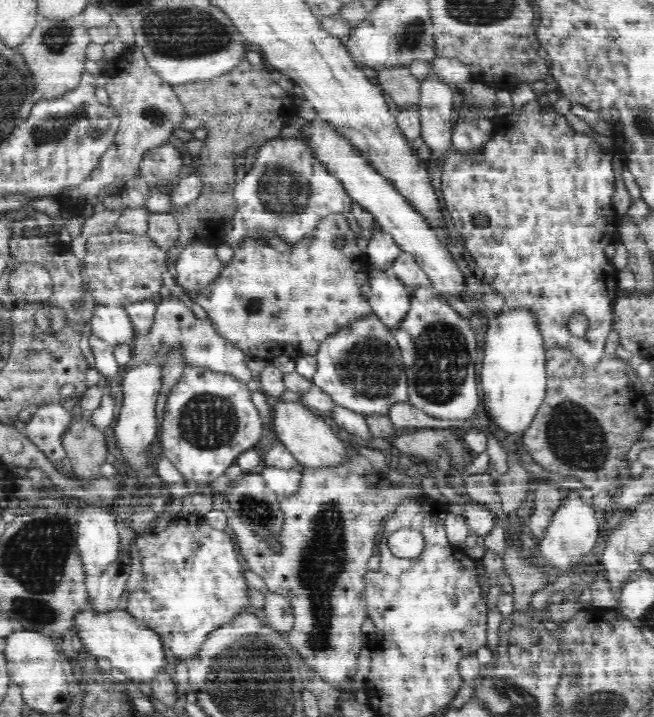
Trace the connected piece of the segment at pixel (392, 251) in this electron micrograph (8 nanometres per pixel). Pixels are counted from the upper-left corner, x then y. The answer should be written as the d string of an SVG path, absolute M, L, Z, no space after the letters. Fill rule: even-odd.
M377 230L369 233L369 241L364 254L376 268L387 271L402 251L390 233Z

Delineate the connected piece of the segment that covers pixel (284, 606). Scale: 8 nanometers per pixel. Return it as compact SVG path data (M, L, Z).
M267 591L264 596L264 620L270 627L289 634L294 624L293 605L283 593Z

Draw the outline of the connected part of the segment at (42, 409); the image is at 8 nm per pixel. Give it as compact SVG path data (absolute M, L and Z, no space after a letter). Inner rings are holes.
M61 403L42 404L34 410L29 423L26 423L24 434L53 463L66 457L62 440L69 430L70 422L72 414Z

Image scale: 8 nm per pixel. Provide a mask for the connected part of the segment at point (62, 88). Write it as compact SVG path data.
M83 13L67 19L40 19L34 30L18 45L26 64L36 81L36 96L56 98L67 90L75 89L86 71L86 52L90 48L90 28L82 24Z

